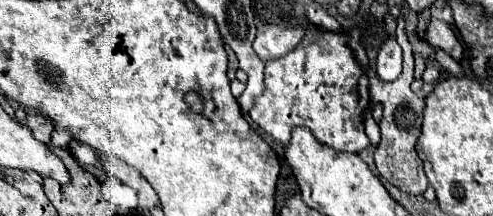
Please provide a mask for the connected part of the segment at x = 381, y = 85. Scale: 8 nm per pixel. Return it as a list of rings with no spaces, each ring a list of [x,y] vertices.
[[[399,17],[397,19],[397,43],[403,47],[403,73],[395,81],[381,81],[375,77],[373,71],[367,71],[369,75],[369,95],[373,101],[381,101],[383,105],[383,119],[381,119],[381,143],[375,149],[375,165],[377,171],[395,187],[401,191],[407,191],[409,195],[423,195],[423,191],[429,187],[429,181],[423,173],[423,161],[419,159],[415,151],[415,143],[421,135],[421,119],[423,119],[423,99],[417,97],[411,91],[411,81],[413,81],[413,53],[411,45],[405,35],[405,21]]]

